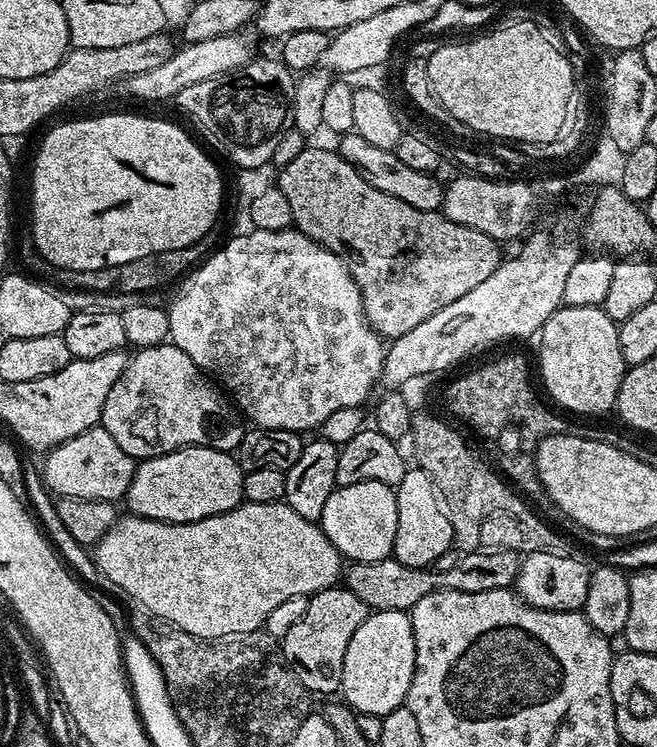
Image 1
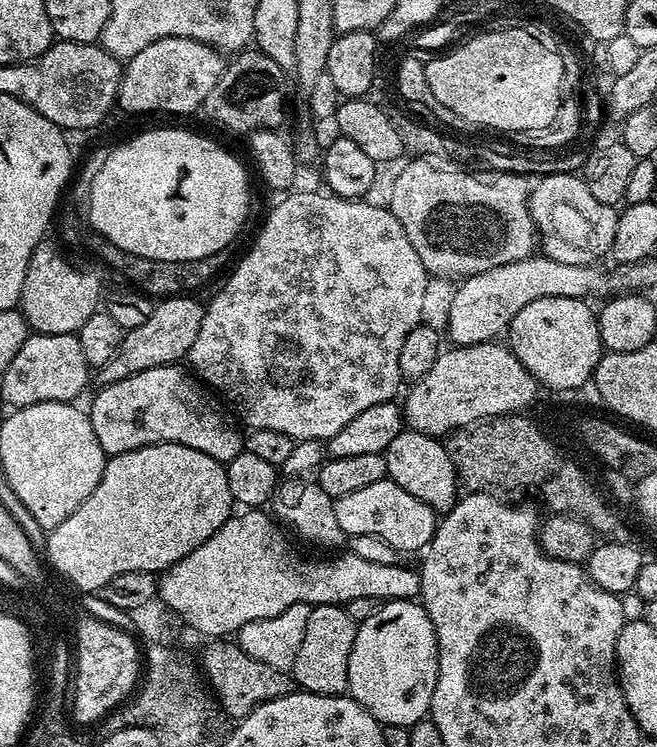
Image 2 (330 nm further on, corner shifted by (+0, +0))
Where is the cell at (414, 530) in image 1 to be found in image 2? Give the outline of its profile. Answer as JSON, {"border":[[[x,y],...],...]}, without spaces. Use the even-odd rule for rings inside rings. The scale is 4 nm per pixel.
{"border":[[[405,430],[386,446],[383,452],[388,463],[387,479],[394,481],[406,494],[414,494],[418,502],[426,502],[437,514],[443,514],[455,506],[458,499],[458,477],[456,467],[447,447],[437,437],[421,432]]]}

